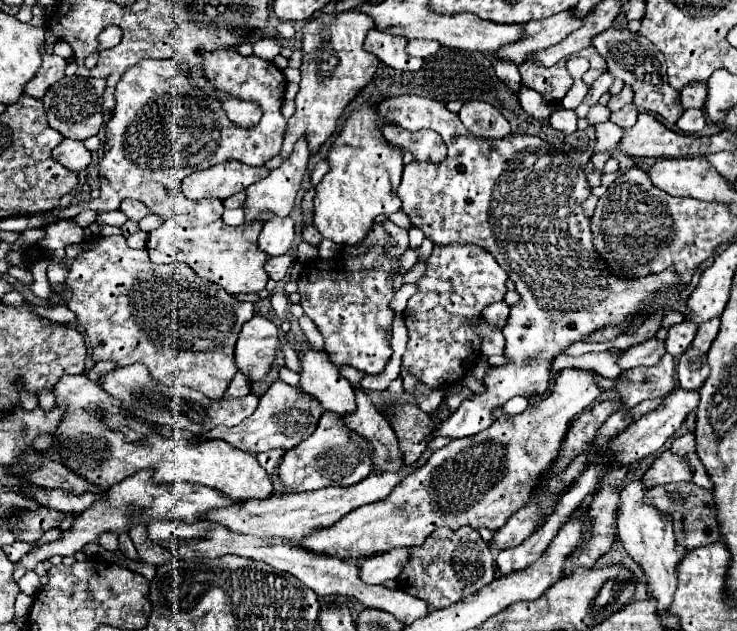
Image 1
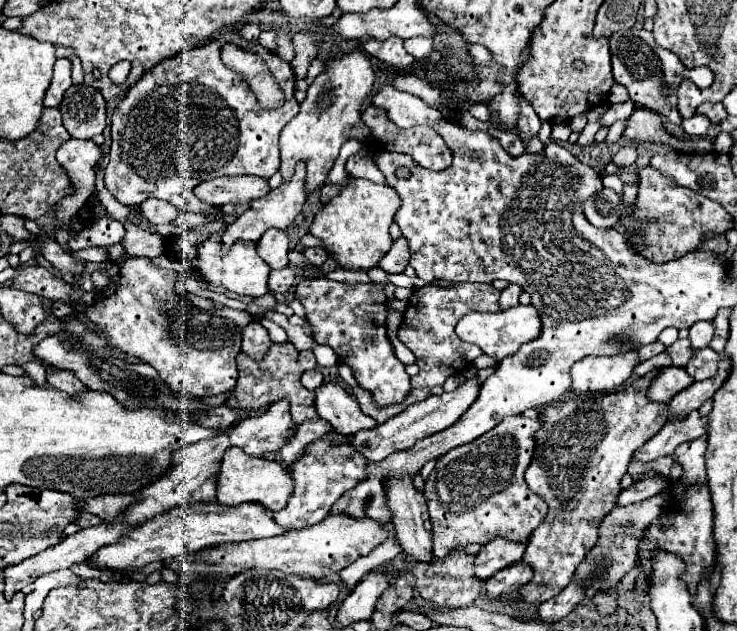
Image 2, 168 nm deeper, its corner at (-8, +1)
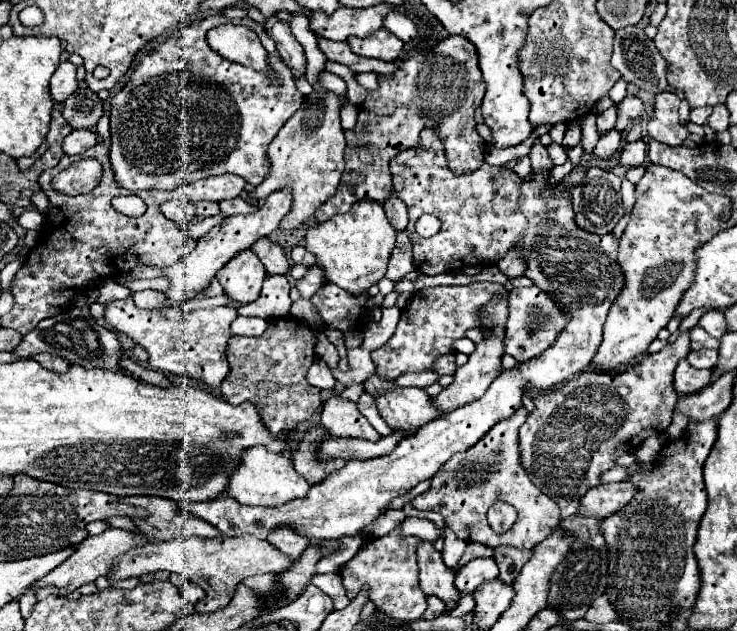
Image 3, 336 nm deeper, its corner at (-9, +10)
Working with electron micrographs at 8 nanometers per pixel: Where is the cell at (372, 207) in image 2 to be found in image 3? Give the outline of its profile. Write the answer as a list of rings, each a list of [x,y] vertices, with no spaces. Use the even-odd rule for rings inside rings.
[[[357,202],[347,214],[337,214],[331,220],[309,228],[305,248],[315,254],[317,266],[323,270],[323,280],[337,284],[349,294],[365,294],[377,284],[385,272],[395,246],[395,230],[385,218],[385,210],[377,202]]]

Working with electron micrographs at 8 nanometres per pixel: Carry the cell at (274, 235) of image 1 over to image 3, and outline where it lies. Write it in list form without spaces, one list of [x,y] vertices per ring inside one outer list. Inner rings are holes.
[[[261,238],[261,240],[257,240],[257,244],[253,244],[251,252],[259,256],[261,264],[265,266],[267,276],[289,274],[289,268],[291,268],[289,258],[285,256],[283,248],[281,248],[279,244],[273,244],[269,238]]]

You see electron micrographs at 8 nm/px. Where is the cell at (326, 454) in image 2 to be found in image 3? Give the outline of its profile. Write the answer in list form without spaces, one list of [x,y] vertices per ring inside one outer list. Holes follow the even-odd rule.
[[[277,528],[277,532],[269,532],[267,542],[289,558],[301,556],[303,548],[309,544],[305,536],[297,536],[297,532],[289,532],[289,528]]]

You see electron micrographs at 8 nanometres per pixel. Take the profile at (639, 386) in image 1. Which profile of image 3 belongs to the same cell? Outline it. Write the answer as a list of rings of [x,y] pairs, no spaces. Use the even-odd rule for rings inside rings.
[[[681,360],[675,372],[675,390],[679,394],[695,394],[711,384],[711,370],[697,370],[687,360]]]

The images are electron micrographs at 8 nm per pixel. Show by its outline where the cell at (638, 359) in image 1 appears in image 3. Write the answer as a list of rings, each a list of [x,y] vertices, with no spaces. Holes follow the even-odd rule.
[[[695,326],[691,330],[691,350],[701,350],[701,348],[719,348],[719,340],[709,336],[701,326]]]

